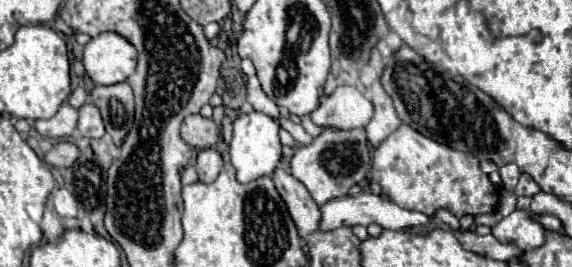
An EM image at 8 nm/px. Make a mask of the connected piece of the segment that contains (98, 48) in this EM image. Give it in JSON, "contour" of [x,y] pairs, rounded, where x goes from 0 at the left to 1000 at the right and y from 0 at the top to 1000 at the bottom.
{"contour":[[[178,124],[147,176],[147,251],[168,318],[220,303],[238,258],[241,199],[224,146],[206,124]]]}

